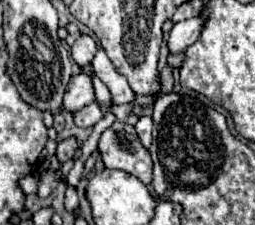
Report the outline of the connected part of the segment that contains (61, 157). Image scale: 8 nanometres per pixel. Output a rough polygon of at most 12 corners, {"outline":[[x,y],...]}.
{"outline":[[76,139],[58,143],[56,157],[60,163],[74,159]]}

